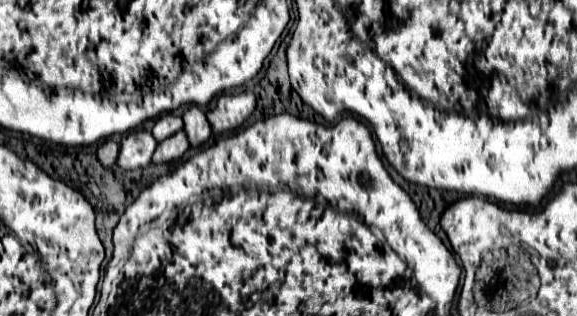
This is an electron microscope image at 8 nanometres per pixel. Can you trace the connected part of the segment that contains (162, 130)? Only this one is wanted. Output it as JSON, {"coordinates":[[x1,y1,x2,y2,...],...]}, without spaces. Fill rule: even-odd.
{"coordinates":[[164,114,164,116,160,116,160,118,156,120,152,132,154,132,154,138,156,138,158,142,162,142,164,138,176,134,178,130,182,130,182,118,180,118,178,114]]}

